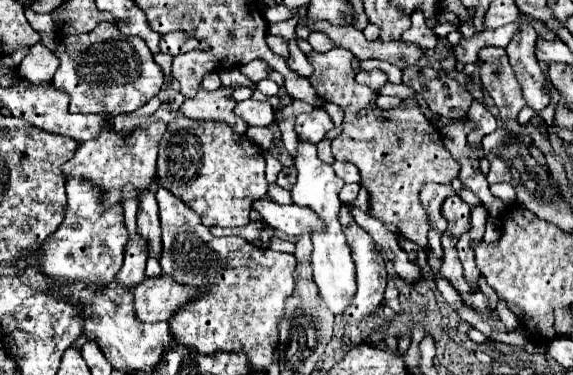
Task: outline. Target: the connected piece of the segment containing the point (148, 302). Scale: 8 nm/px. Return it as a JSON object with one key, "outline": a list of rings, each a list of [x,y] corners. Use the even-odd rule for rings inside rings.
{"outline":[[[170,276],[144,278],[134,290],[136,316],[142,322],[168,322],[186,302],[200,298],[204,290],[174,282]]]}

